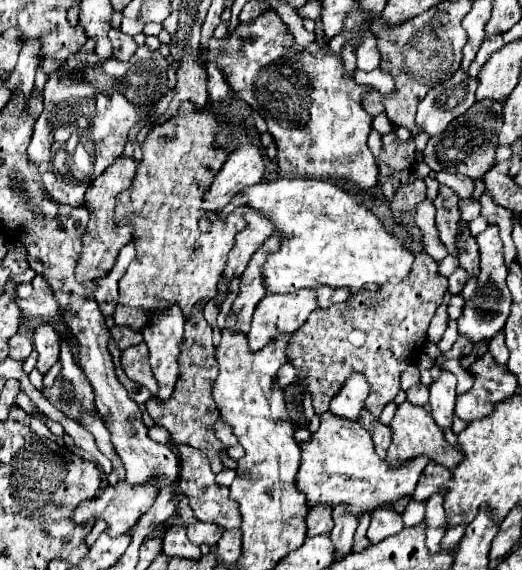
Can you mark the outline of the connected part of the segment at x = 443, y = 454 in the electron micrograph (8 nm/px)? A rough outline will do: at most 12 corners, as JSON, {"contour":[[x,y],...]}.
{"contour":[[408,400],[392,418],[386,460],[428,456],[446,468],[464,454],[430,410]]}

